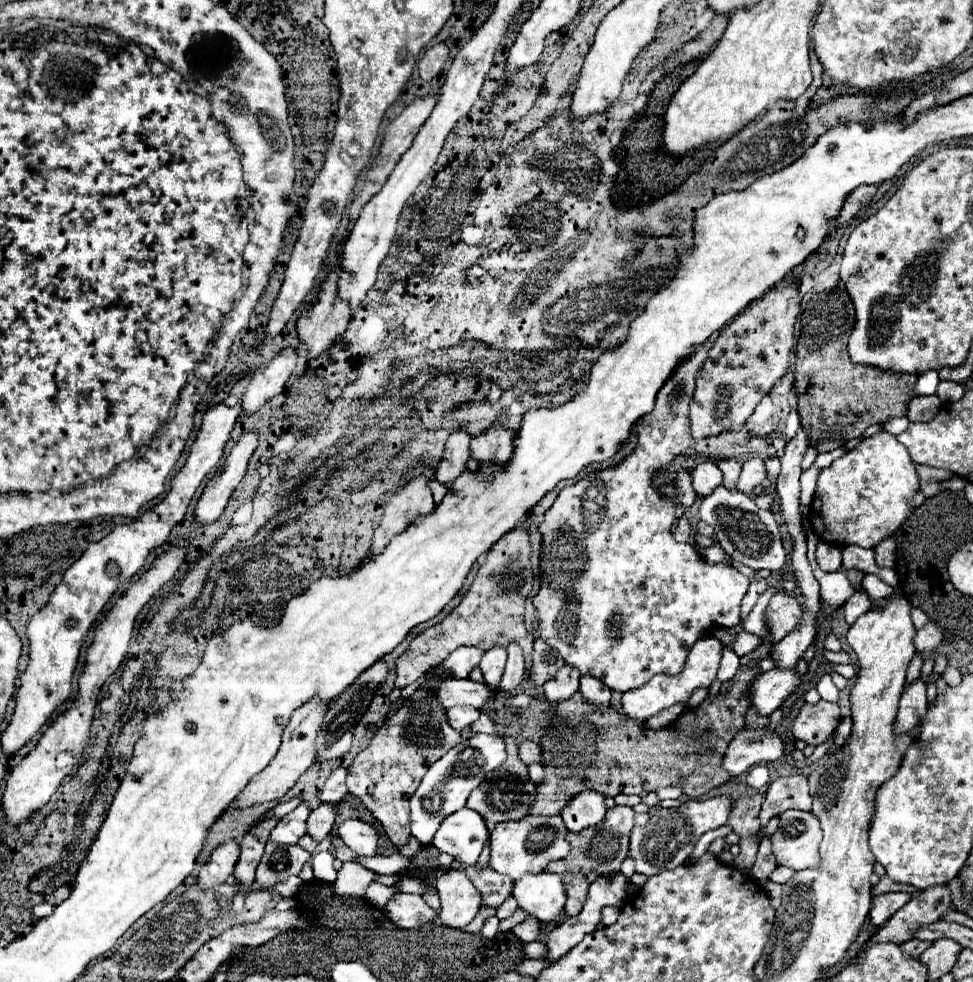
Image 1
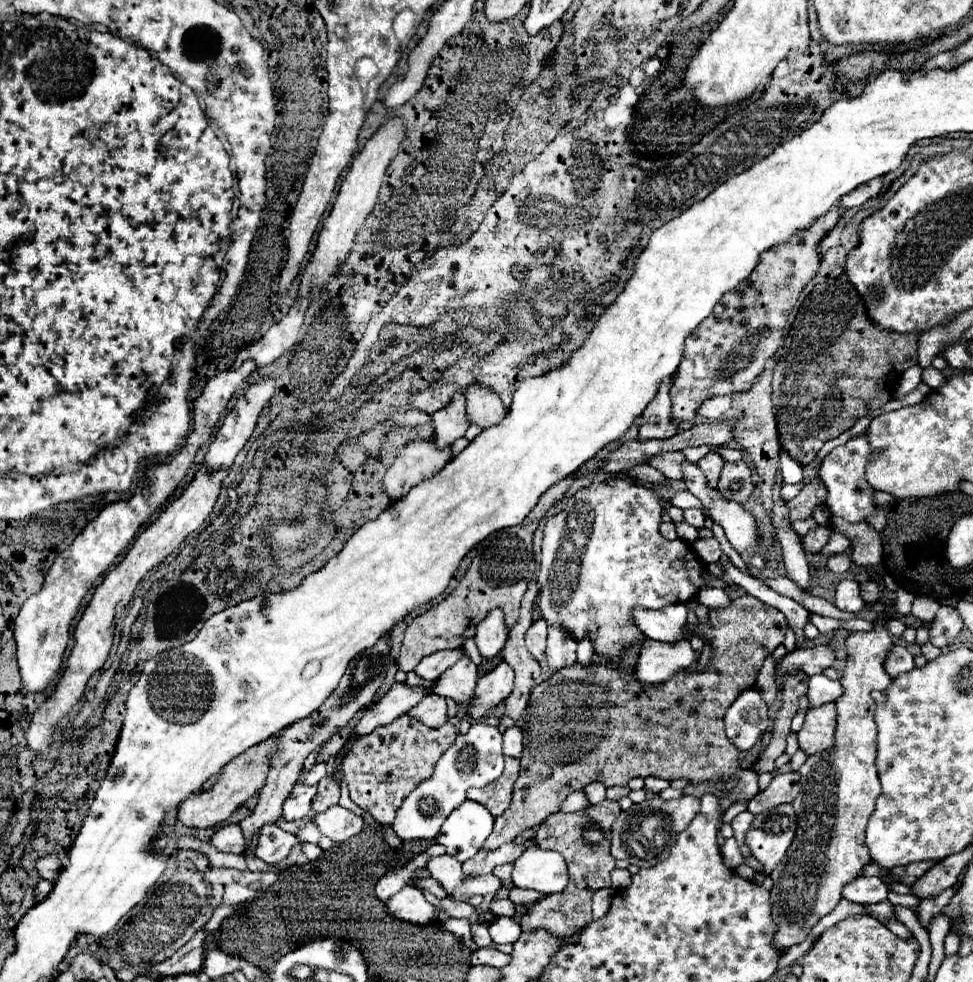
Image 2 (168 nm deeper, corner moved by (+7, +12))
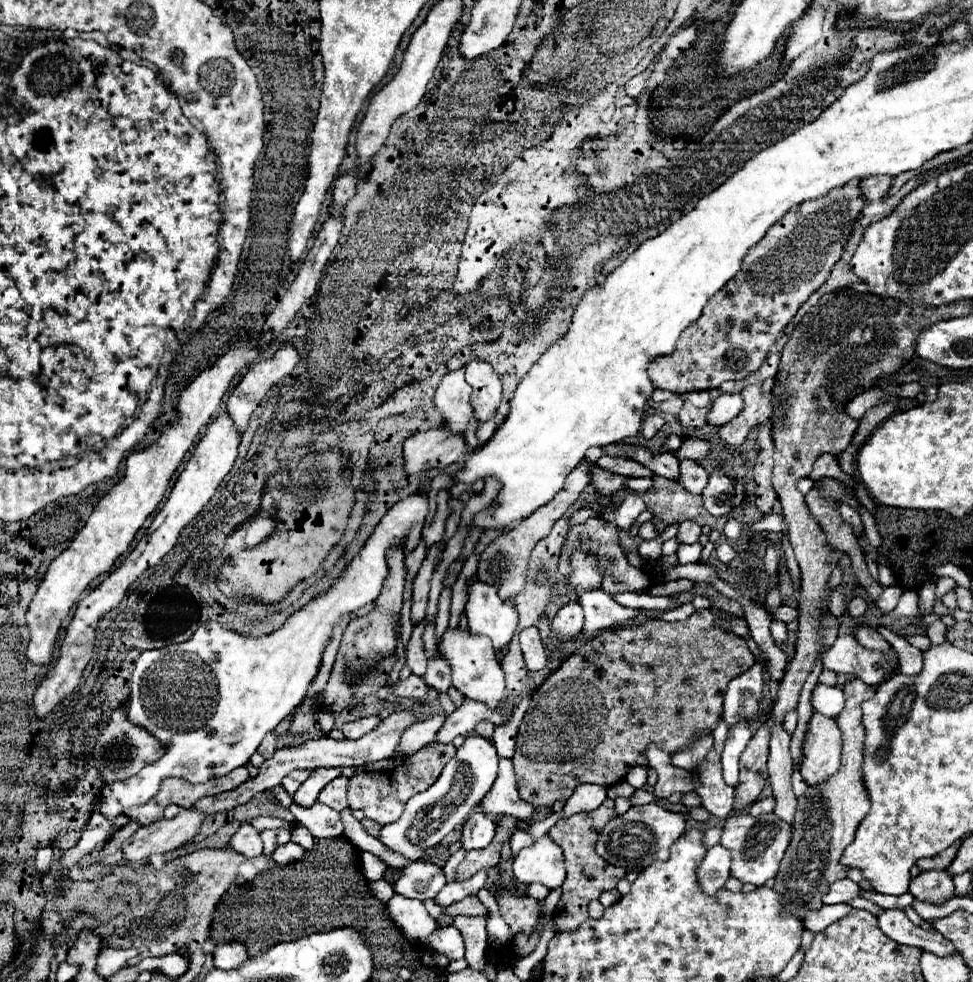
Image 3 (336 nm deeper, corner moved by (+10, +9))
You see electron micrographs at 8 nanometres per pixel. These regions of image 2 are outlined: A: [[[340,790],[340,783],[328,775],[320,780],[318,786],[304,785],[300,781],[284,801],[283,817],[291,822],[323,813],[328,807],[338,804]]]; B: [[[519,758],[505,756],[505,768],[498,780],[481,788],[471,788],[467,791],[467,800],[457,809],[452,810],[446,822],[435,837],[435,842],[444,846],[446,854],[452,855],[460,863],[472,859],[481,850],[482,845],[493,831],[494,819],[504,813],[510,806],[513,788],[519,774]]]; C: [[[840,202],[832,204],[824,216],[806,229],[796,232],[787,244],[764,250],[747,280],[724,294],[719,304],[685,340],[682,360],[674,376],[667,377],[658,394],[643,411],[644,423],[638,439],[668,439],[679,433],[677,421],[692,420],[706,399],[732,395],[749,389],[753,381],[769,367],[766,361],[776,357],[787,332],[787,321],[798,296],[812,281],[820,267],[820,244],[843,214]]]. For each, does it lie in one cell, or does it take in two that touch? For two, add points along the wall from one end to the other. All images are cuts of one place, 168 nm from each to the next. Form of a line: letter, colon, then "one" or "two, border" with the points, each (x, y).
A: two, border (317, 786), (316, 794), (310, 802), (312, 813)
B: two, border (467, 799), (479, 802), (494, 818)
C: two, border (673, 376), (669, 386), (669, 396), (671, 414), (676, 421)

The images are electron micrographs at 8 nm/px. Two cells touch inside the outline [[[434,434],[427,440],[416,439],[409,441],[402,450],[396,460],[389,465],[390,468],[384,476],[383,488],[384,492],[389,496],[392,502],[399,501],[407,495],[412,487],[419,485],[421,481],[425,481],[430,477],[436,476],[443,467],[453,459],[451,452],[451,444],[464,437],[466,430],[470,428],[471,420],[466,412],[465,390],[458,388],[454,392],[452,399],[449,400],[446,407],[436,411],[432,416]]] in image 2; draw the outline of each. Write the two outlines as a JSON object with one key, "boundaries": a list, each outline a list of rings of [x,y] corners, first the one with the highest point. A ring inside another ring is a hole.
{"boundaries":[[[[458,388],[446,407],[436,411],[432,416],[437,449],[447,448],[455,441],[464,437],[470,428],[471,420],[466,412],[465,390]]],[[[434,438],[409,441],[384,476],[384,492],[392,502],[407,495],[412,487],[436,476],[453,459],[451,445],[437,449]]]]}

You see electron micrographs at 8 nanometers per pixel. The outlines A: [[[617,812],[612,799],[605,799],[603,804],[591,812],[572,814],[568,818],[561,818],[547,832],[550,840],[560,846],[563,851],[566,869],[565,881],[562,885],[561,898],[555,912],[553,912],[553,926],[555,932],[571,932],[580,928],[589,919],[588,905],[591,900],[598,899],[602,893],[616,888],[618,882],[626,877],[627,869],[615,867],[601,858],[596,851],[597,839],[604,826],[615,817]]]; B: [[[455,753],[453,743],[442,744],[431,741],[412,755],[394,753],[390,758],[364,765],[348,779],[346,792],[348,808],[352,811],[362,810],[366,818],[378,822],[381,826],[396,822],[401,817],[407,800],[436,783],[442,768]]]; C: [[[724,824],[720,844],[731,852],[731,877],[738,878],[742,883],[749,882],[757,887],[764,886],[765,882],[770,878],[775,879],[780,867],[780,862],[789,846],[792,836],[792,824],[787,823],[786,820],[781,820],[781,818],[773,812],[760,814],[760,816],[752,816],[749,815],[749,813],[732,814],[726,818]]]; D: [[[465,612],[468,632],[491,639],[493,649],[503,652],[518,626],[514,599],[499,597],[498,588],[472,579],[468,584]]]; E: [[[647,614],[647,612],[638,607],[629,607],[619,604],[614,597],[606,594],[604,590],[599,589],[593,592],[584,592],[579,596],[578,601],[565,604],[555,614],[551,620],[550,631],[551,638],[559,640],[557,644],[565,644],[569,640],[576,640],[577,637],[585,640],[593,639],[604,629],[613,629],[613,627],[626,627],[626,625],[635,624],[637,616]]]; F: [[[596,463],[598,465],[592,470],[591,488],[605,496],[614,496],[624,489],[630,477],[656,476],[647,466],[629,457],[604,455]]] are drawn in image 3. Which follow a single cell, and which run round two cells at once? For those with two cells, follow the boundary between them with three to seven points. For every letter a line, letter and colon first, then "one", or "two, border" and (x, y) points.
A: one
B: one
C: one
D: one
E: two, border (578, 601), (583, 613), (580, 635)
F: two, border (597, 465), (613, 472), (629, 477)

